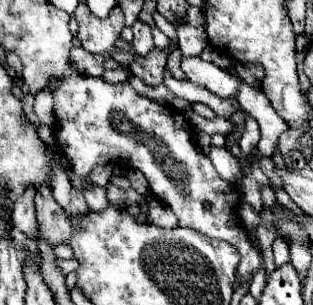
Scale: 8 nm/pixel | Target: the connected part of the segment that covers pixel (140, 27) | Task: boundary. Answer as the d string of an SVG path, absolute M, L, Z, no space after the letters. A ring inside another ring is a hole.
M134 22L132 24L132 30L134 30L134 40L130 42L130 48L138 54L138 56L146 56L148 52L152 52L154 48L154 42L152 42L152 30L142 24L142 22Z

